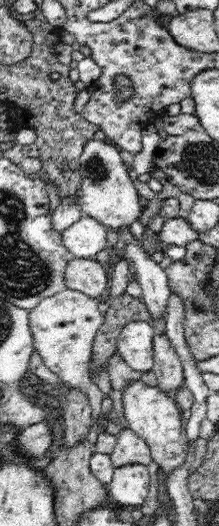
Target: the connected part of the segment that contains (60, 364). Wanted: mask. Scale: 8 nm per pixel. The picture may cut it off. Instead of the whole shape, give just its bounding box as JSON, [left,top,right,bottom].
[28,288,105,451]

